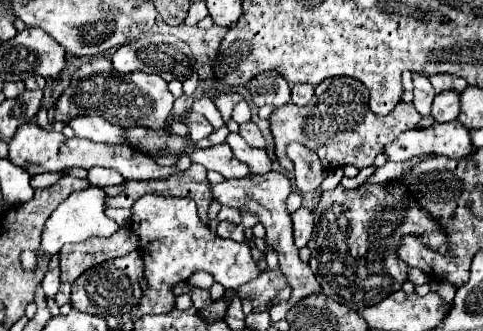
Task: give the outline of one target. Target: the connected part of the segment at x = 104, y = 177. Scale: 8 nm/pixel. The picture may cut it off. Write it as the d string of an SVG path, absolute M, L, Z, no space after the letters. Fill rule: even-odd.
M93 167L93 169L89 169L87 179L89 179L91 185L101 185L101 187L123 183L123 177L121 177L117 171L113 171L113 169L103 169L103 167Z

